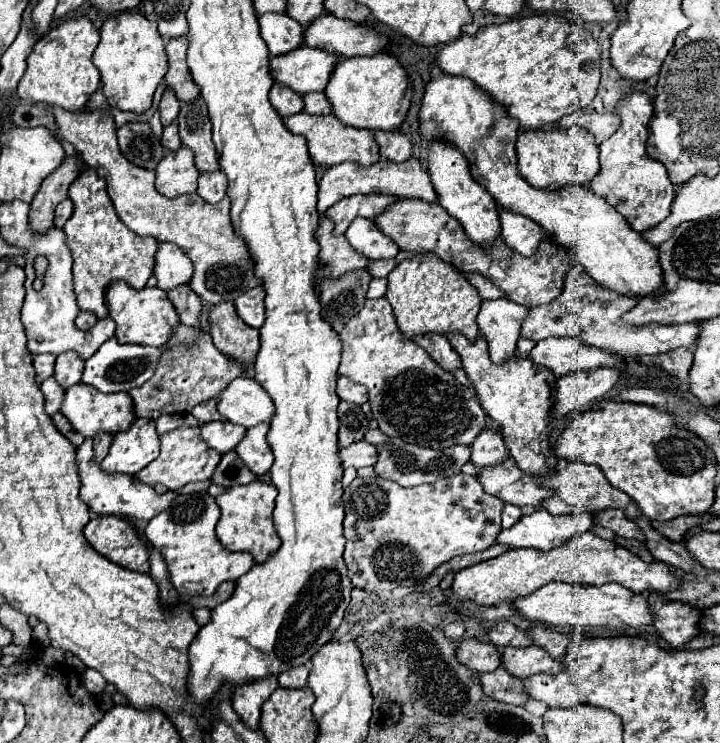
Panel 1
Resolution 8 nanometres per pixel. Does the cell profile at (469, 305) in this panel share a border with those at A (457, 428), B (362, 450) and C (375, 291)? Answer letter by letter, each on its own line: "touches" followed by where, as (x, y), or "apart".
A: touches (395, 321)
B: apart
C: touches (386, 287)

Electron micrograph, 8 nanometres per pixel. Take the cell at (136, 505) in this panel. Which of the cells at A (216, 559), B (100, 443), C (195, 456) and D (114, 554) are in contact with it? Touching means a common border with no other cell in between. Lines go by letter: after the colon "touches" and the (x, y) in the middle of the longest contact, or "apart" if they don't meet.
A: touches (161, 511)
B: touches (93, 454)
C: touches (143, 481)
D: touches (115, 514)

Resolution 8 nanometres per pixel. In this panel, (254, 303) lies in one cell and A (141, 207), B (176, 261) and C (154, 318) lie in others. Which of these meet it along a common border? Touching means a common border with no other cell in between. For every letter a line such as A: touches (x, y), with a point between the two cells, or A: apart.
A: touches (247, 291)
B: apart
C: apart

